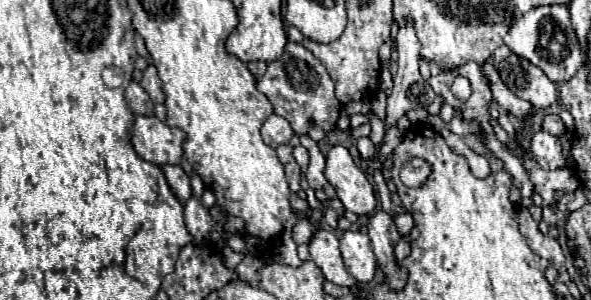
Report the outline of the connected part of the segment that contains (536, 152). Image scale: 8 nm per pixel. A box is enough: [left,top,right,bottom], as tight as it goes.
[531,130,567,170]

